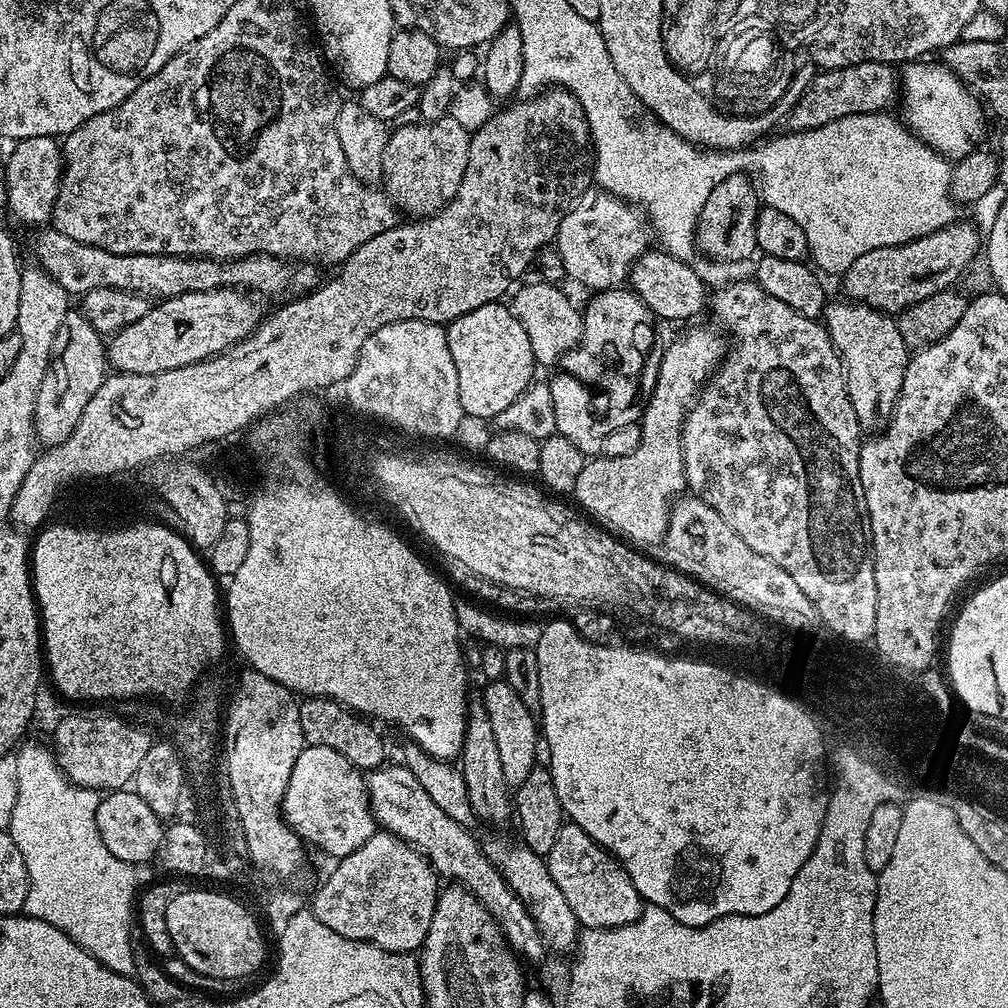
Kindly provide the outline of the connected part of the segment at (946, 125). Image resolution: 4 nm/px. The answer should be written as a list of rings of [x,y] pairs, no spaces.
[[[909,62],[903,65],[902,71],[899,73],[902,104],[904,100],[902,120],[913,134],[919,136],[921,142],[928,144],[935,152],[939,152],[949,161],[957,162],[975,151],[981,143],[979,140],[980,135],[984,132],[985,109],[976,93],[966,87],[950,69],[945,68],[943,63],[928,63],[932,62]]]

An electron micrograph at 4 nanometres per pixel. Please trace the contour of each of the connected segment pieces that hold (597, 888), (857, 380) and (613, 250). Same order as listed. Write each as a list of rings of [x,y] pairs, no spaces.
[[[566,822],[558,830],[558,842],[554,842],[554,850],[546,857],[550,878],[558,882],[558,890],[566,894],[566,902],[570,902],[570,910],[579,918],[584,928],[617,928],[626,926],[640,917],[644,911],[645,901],[640,899],[634,882],[630,882],[630,874],[621,868],[620,861],[612,853],[606,851],[586,830],[577,824]]]
[[[840,298],[837,304],[829,303],[824,309],[822,323],[827,328],[834,342],[836,352],[846,369],[844,377],[848,387],[850,406],[854,406],[856,420],[861,429],[868,434],[879,434],[888,427],[896,403],[902,390],[902,378],[906,374],[906,366],[910,359],[910,350],[900,333],[899,323],[889,313],[874,310],[868,304],[858,304],[847,298]]]
[[[599,186],[580,195],[558,226],[554,247],[562,258],[564,275],[577,280],[584,288],[603,290],[619,288],[632,275],[632,267],[642,253],[649,251],[650,228],[639,207],[619,196],[611,196]]]

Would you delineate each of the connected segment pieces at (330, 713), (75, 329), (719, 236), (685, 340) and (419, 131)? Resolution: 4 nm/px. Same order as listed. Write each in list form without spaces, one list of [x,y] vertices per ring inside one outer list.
[[[309,696],[301,699],[299,705],[305,745],[330,746],[330,750],[338,750],[338,754],[350,758],[355,768],[361,770],[385,767],[384,740],[375,723],[369,722],[336,700],[327,700],[325,696]]]
[[[69,310],[66,318],[62,318],[54,338],[52,355],[54,359],[42,378],[42,386],[38,386],[34,406],[36,439],[44,446],[61,444],[70,438],[74,426],[78,426],[78,418],[82,418],[86,402],[98,394],[98,386],[102,386],[106,378],[105,341],[79,310]]]
[[[747,175],[731,176],[710,190],[706,206],[696,223],[694,244],[712,260],[748,260],[757,255],[756,219],[762,207],[762,197],[757,185]]]
[[[694,328],[686,333],[681,340],[674,341],[673,344],[665,350],[664,357],[660,360],[660,373],[656,376],[656,389],[654,389],[653,392],[650,392],[650,399],[644,405],[644,411],[642,413],[642,439],[639,446],[634,450],[634,454],[626,454],[622,458],[610,458],[609,456],[604,456],[603,458],[589,459],[587,463],[585,463],[582,474],[578,474],[578,482],[574,489],[574,497],[576,496],[577,500],[575,503],[579,505],[579,507],[583,509],[583,511],[587,513],[599,527],[615,534],[617,537],[623,538],[625,541],[631,542],[633,545],[644,546],[640,544],[656,544],[659,540],[661,543],[661,541],[667,537],[668,516],[672,512],[672,501],[677,499],[686,488],[684,480],[684,459],[682,458],[682,438],[680,437],[682,430],[684,429],[684,417],[687,416],[689,408],[692,407],[694,398],[700,395],[704,385],[708,383],[710,377],[715,373],[716,369],[720,367],[726,355],[726,348],[724,349],[723,340],[725,337],[721,335],[719,331],[717,332],[718,333],[712,328]]]
[[[452,114],[441,120],[415,123],[401,123],[401,128],[389,135],[380,175],[383,191],[401,213],[409,212],[412,218],[427,218],[443,210],[454,194],[458,194],[458,186],[462,186],[466,174],[470,132]]]

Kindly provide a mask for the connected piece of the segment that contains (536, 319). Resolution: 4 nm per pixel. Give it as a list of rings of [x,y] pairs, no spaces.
[[[535,282],[525,288],[515,289],[516,297],[510,300],[512,312],[522,322],[526,330],[526,338],[530,338],[530,350],[534,350],[537,365],[555,365],[561,356],[576,347],[584,329],[584,317],[579,307],[568,301],[568,296],[563,292],[563,287],[547,282]]]

